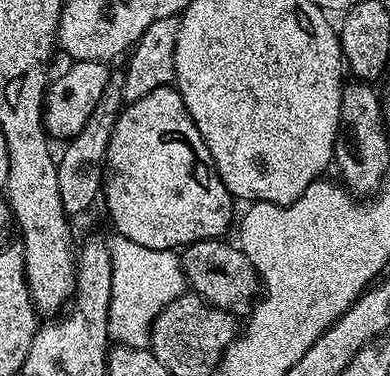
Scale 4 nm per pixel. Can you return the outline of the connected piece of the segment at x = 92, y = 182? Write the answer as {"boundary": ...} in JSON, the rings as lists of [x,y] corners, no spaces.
{"boundary":[[[118,73],[111,74],[110,84],[104,89],[100,97],[100,105],[92,109],[92,117],[84,124],[84,129],[76,133],[65,144],[66,147],[57,156],[58,180],[60,181],[60,201],[64,205],[67,216],[75,217],[81,211],[86,211],[94,203],[94,198],[99,198],[104,187],[104,164],[108,141],[112,137],[112,129],[118,120],[118,113],[124,106],[122,98],[122,78]]]}

